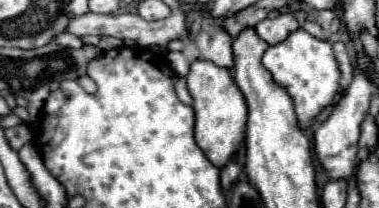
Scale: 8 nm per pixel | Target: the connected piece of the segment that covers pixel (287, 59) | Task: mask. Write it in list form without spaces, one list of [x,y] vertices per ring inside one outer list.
[[[306,30],[292,32],[284,42],[270,46],[264,52],[262,64],[272,72],[274,80],[288,90],[294,100],[298,126],[302,130],[310,128],[316,122],[316,116],[334,102],[334,96],[340,88],[340,68],[334,58],[332,44],[326,40],[318,40],[310,36]]]

